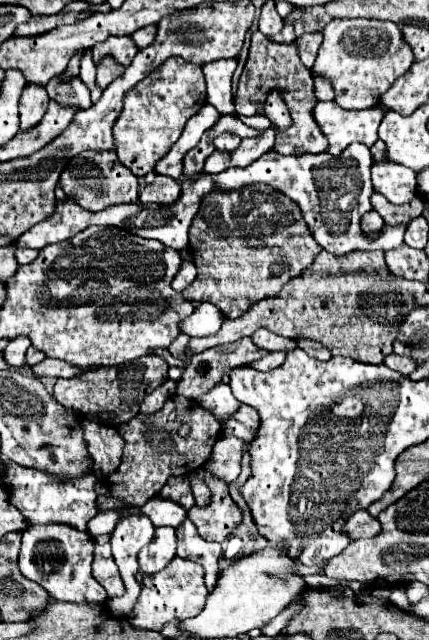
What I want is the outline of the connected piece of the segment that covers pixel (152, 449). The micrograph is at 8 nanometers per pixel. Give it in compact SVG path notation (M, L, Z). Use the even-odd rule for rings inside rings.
M174 394L174 400L168 398L164 408L156 414L138 414L128 424L118 426L120 436L126 440L124 458L116 474L106 478L106 484L112 496L98 496L98 506L102 512L120 510L126 504L142 506L142 502L160 494L162 486L170 476L184 476L202 468L202 464L210 458L210 450L214 442L220 438L222 426L208 410L202 410L198 402L190 402ZM182 424L190 424L190 436L180 438L178 428Z

